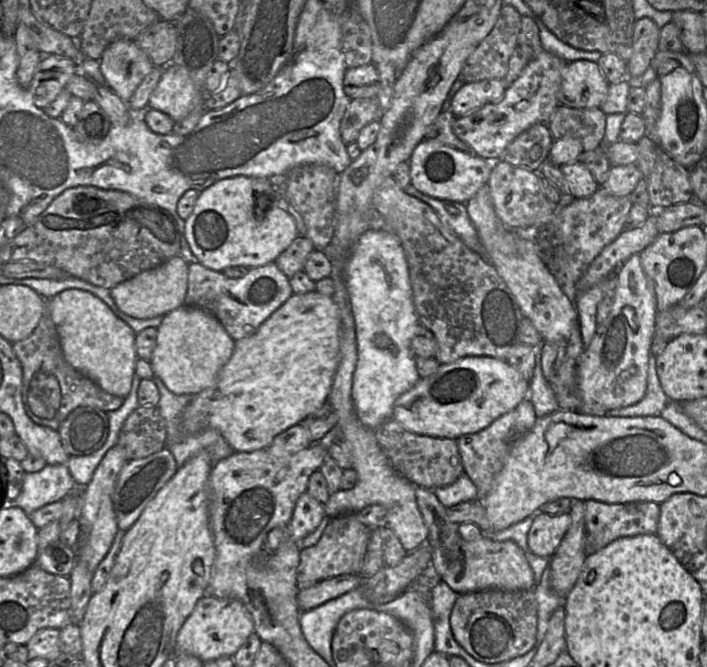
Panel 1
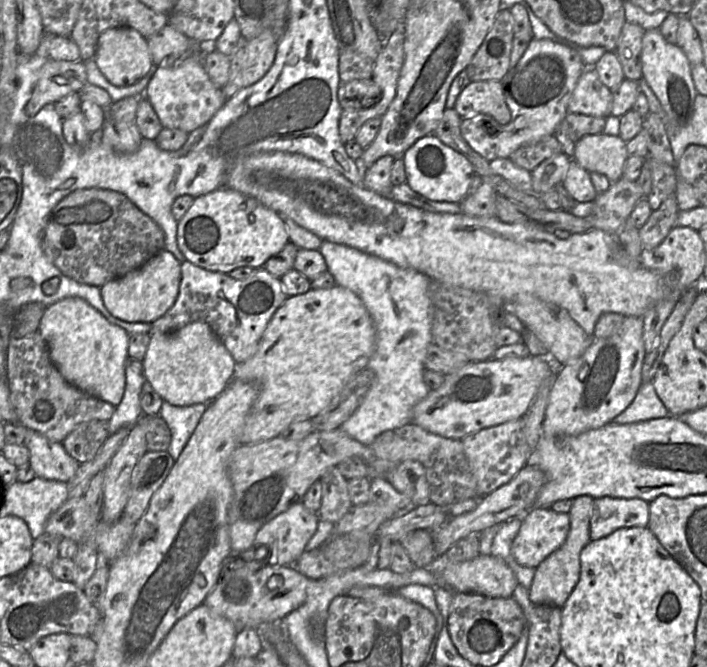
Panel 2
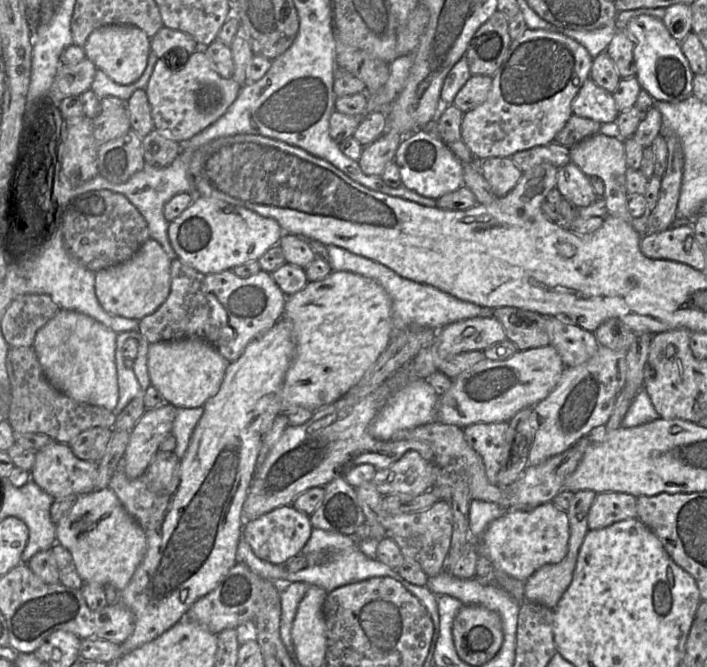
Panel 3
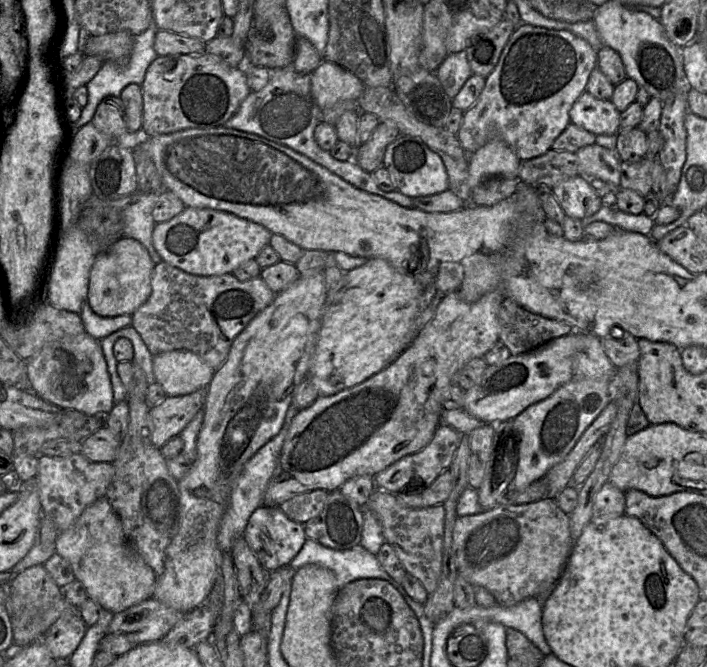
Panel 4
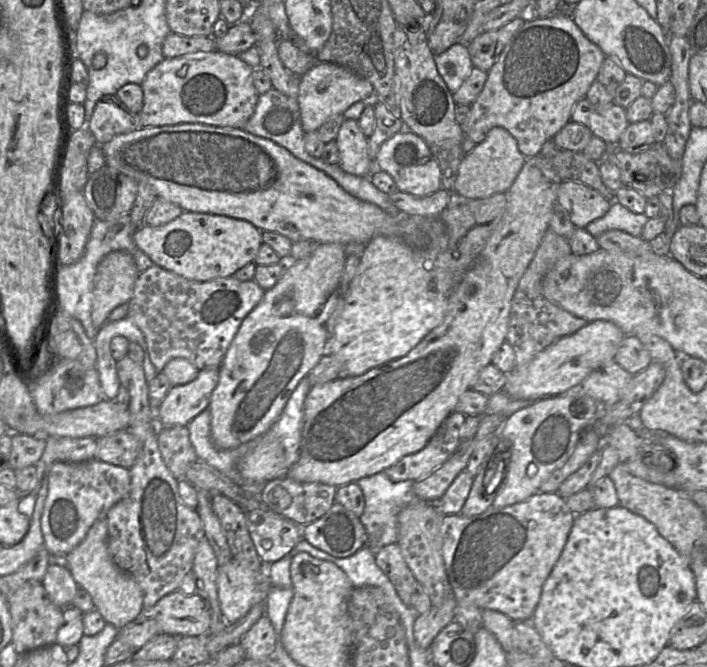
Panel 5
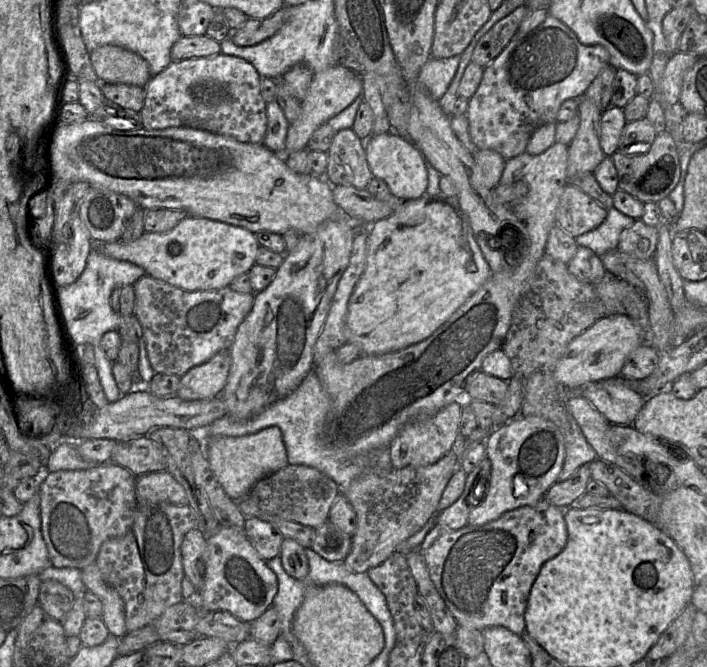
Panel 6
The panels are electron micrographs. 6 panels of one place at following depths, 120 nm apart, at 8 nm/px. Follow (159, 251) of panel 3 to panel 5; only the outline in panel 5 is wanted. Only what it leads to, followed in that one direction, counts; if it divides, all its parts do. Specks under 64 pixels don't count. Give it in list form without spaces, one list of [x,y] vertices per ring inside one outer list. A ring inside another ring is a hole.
[[[113,251],[99,262],[94,276],[92,323],[100,329],[119,305],[129,303],[140,273],[131,255]]]

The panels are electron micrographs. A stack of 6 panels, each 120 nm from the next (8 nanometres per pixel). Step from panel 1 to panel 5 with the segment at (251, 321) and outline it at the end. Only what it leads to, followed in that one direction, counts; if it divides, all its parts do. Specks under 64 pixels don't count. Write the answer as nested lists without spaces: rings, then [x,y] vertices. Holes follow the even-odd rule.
[[[159,266],[141,273],[129,301],[128,317],[144,334],[151,362],[158,372],[174,358],[184,358],[199,370],[219,369],[243,319],[262,301],[265,290],[253,279],[239,281],[233,276],[205,282],[188,280]]]

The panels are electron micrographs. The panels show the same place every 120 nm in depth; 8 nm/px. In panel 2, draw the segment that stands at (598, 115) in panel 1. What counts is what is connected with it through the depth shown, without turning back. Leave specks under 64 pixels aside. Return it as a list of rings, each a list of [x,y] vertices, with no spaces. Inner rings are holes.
[[[568,113],[554,131],[554,137],[560,143],[562,152],[573,158],[576,143],[585,135],[602,133],[606,118]]]

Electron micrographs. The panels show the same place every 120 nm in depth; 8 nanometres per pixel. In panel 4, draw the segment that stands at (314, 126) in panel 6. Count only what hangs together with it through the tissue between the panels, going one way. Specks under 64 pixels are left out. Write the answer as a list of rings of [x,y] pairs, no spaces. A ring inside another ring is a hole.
[[[323,60],[310,74],[311,92],[322,111],[338,102],[357,101],[365,85],[342,66]]]

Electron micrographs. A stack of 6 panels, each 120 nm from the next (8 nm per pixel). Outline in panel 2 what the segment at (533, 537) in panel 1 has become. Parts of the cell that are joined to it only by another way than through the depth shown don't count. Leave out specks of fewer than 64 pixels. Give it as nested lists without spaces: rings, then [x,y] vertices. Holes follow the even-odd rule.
[[[532,508],[522,515],[520,529],[511,544],[511,554],[519,565],[536,568],[565,541],[570,528],[568,513],[554,512],[550,508]]]

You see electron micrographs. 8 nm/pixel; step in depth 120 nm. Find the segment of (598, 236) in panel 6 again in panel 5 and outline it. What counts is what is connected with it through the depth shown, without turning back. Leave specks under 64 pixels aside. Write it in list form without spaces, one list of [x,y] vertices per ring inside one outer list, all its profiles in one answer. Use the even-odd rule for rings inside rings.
[[[613,201],[606,214],[590,222],[585,229],[595,238],[608,230],[621,230],[640,237],[648,220],[649,218],[644,213],[633,213],[620,203]]]

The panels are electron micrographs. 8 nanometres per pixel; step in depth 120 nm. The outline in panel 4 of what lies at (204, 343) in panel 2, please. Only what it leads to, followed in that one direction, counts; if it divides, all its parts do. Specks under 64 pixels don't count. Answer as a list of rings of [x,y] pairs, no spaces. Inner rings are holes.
[[[173,350],[153,356],[153,372],[167,396],[183,396],[200,389],[207,389],[215,370],[197,354],[187,350]]]

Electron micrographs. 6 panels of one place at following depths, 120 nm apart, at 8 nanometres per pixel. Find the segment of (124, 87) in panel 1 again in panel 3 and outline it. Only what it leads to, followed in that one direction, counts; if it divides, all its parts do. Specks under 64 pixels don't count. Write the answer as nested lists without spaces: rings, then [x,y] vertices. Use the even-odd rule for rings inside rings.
[[[109,24],[92,31],[83,50],[86,58],[111,80],[120,85],[129,85],[141,77],[147,66],[148,56],[151,51],[150,39],[143,30],[136,26]]]

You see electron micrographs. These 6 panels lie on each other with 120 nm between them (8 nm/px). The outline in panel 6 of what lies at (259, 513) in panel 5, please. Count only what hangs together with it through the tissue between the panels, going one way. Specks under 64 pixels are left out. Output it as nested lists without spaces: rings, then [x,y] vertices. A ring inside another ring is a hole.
[[[246,517],[245,533],[259,556],[265,561],[279,556],[284,537],[272,523]]]

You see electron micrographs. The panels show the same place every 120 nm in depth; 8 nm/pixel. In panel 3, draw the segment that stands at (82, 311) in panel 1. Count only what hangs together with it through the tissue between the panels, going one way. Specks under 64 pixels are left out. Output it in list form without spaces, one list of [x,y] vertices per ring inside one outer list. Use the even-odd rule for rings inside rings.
[[[60,309],[34,338],[32,347],[48,382],[58,391],[94,406],[113,411],[119,397],[115,363],[117,333],[95,319]]]

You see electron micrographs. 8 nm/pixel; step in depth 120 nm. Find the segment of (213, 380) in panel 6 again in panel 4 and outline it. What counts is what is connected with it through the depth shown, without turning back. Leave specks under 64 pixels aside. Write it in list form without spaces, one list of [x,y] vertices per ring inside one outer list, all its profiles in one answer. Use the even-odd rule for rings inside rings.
[[[200,389],[183,396],[167,396],[150,408],[151,440],[156,447],[161,448],[169,439],[178,436],[198,411],[203,410],[207,392],[207,389]]]

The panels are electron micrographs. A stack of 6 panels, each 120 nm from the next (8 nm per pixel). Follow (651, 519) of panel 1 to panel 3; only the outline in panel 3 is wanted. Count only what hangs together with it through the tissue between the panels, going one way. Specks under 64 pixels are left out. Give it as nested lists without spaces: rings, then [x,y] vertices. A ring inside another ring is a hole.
[[[621,492],[598,493],[588,512],[588,529],[598,530],[627,519],[637,519],[636,497]]]

